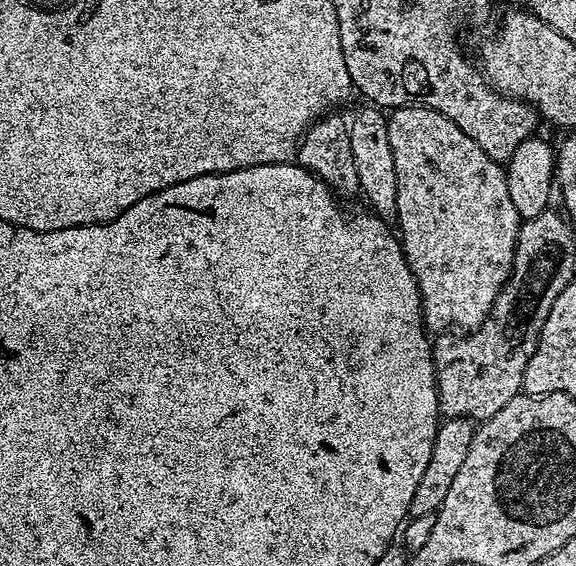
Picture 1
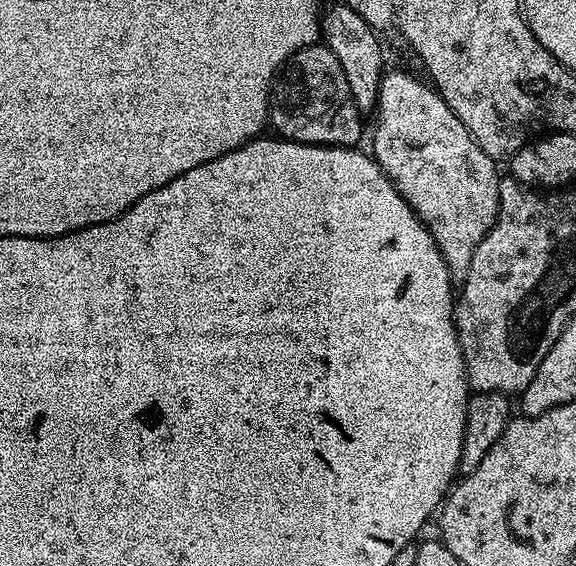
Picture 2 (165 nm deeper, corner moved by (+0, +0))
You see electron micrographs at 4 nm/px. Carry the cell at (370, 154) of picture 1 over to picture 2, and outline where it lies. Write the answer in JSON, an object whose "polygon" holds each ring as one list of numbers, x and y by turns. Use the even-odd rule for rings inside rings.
{"polygon":[[336,2,333,8,323,9,320,35,322,43,331,50,334,58,338,58,338,63,346,74,346,82,350,82,350,94,354,94,354,102,360,107,361,113,371,113,376,107,380,78,386,71,381,37,364,21,362,14,354,14,354,10,342,2]]}

